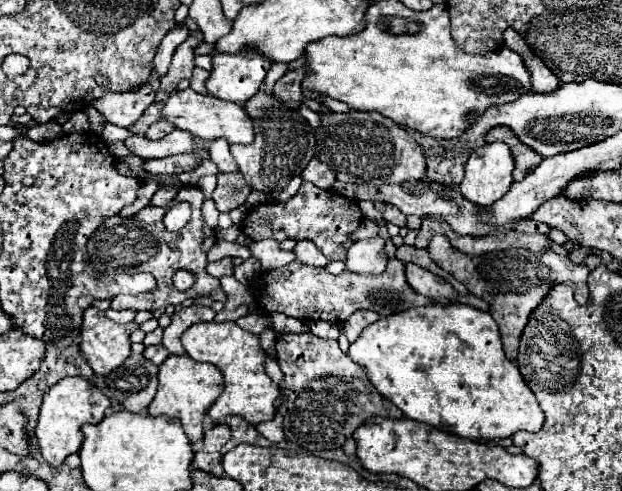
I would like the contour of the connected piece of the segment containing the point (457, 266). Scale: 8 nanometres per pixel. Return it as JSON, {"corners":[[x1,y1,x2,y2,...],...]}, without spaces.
{"corners":[[435,235,433,241,427,247,431,259,451,273,457,281,461,281,475,297,481,297,489,305,489,313,499,325,501,337,503,337,503,349,505,355,515,361,517,349,521,341,521,333,537,305,545,299,549,289,557,283,567,283,575,291,575,301,585,303,589,297,587,291,587,275,589,269,585,263,575,265,567,257,545,249,545,253,531,253,529,249,509,249,509,251,497,251,497,253,485,253,485,255,465,255,459,249,455,249,447,237]]}

